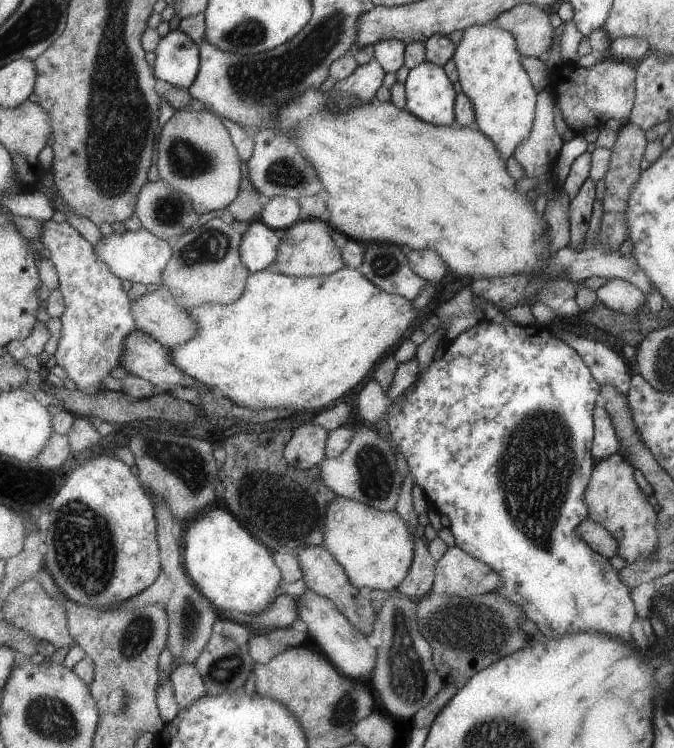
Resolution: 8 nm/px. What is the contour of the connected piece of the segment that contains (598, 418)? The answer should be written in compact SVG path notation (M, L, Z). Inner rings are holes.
M604 405L594 408L594 438L592 442L590 445L592 456L597 461L604 460L620 451L612 419Z

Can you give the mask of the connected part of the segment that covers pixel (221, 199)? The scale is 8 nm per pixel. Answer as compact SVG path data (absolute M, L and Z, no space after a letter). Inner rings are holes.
M175 111L163 126L158 152L158 174L179 193L184 192L200 214L225 209L240 190L241 158L224 121L216 113Z

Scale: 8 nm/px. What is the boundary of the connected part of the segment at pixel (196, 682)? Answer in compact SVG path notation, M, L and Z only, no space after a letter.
M180 664L171 672L170 680L179 710L185 710L200 696L207 694L204 681L194 664Z

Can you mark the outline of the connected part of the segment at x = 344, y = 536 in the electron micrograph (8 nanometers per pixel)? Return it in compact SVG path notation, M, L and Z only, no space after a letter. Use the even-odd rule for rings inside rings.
M334 496L330 500L330 506L328 506L328 514L326 514L326 520L324 520L324 530L323 530L323 546L326 547L336 558L337 561L343 568L347 571L348 578L351 580L351 583L355 585L356 588L368 587L372 590L391 590L396 589L404 579L407 578L406 574L411 570L410 564L414 562L414 542L416 542L416 537L412 536L411 529L408 528L406 521L397 513L396 511L388 512L381 511L372 506L362 504L360 501L348 500L342 496Z

